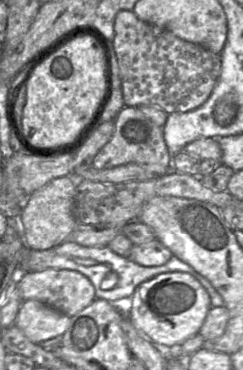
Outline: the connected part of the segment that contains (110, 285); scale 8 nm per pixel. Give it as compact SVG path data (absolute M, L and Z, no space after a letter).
M65 240L61 244L49 249L31 249L22 258L22 267L17 273L16 278L19 273L38 272L47 268L72 270L83 274L94 286L96 298L107 300L115 305L122 305L122 303L125 303L123 305L127 305L137 286L159 274L169 272L188 273L195 277L206 289L210 296L212 307L224 306L222 296L216 291L213 285L190 265L174 255L163 265L146 267L116 254L108 246L86 247L70 240Z

